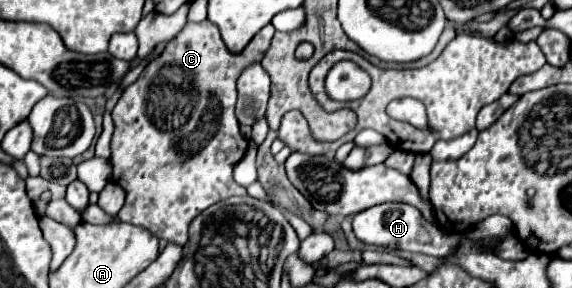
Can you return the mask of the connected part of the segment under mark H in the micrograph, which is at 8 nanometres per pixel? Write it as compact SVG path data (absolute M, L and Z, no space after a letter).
M383 203L377 207L369 207L369 211L359 211L357 215L353 215L353 231L357 239L369 245L425 253L425 255L433 255L439 259L447 257L457 247L455 233L445 233L439 225L427 223L415 207L405 205L405 203Z

